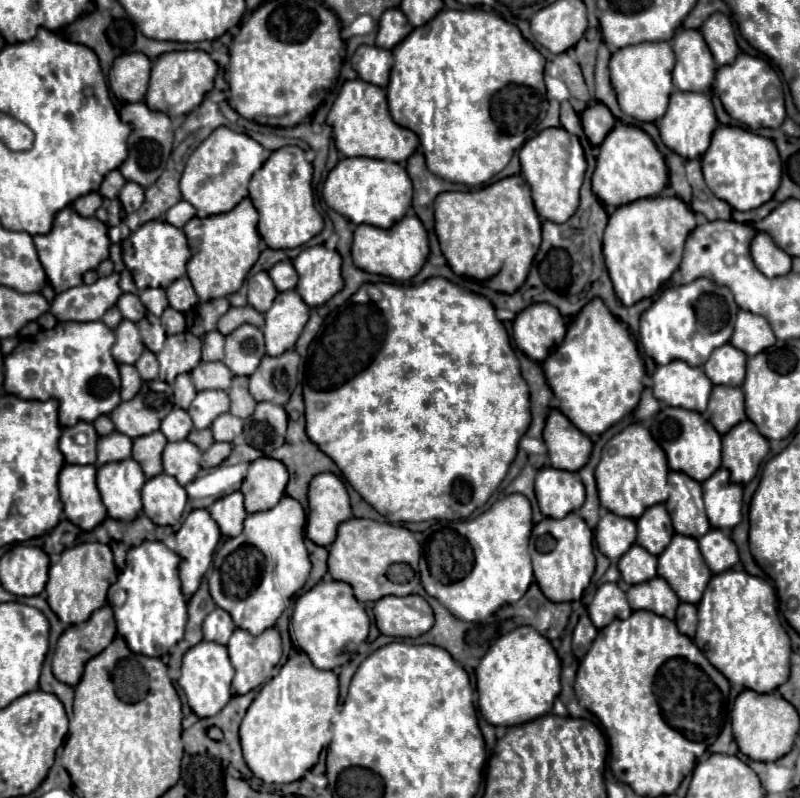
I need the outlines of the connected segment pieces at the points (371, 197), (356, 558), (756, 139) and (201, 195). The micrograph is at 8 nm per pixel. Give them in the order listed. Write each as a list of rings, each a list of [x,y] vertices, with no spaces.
[[[342,158],[336,168],[330,170],[322,194],[326,204],[350,222],[388,228],[394,226],[410,208],[412,182],[408,172],[396,162],[374,158]]]
[[[350,518],[338,526],[338,536],[330,546],[328,556],[328,572],[332,566],[332,578],[348,582],[354,588],[354,594],[360,602],[380,600],[382,596],[406,596],[412,594],[412,584],[393,584],[382,581],[386,576],[388,566],[394,562],[406,562],[418,570],[420,560],[420,544],[414,534],[404,526],[392,526],[388,522],[376,522],[366,518]]]
[[[718,126],[712,134],[712,144],[702,156],[702,172],[708,188],[734,210],[752,210],[772,198],[780,184],[782,162],[776,144],[770,138],[758,136],[736,126]]]
[[[220,126],[190,154],[180,180],[182,196],[204,216],[228,212],[242,198],[248,196],[248,182],[252,174],[266,162],[268,156],[270,152],[264,150],[250,136],[238,134],[226,126]]]

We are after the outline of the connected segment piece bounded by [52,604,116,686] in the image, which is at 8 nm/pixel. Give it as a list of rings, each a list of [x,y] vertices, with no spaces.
[[[106,604],[102,606],[100,610],[96,610],[88,622],[82,622],[82,624],[76,624],[76,626],[70,626],[64,630],[64,634],[60,636],[58,644],[56,644],[56,652],[54,652],[54,660],[52,660],[52,672],[54,676],[68,684],[68,686],[76,686],[80,676],[82,676],[82,670],[86,666],[86,662],[100,654],[100,650],[104,650],[112,638],[116,636],[116,622],[114,622],[114,614],[112,614],[112,608]]]

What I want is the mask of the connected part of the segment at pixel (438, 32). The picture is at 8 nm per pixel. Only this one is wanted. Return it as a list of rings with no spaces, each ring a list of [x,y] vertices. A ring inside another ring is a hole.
[[[478,8],[472,10],[440,10],[430,22],[418,26],[400,42],[394,50],[394,68],[386,86],[390,114],[402,128],[416,132],[419,149],[426,156],[426,166],[432,174],[466,184],[480,186],[492,176],[502,172],[514,150],[524,144],[524,136],[502,134],[490,116],[490,98],[506,84],[522,84],[534,90],[546,92],[544,88],[544,56],[520,34],[518,26]]]

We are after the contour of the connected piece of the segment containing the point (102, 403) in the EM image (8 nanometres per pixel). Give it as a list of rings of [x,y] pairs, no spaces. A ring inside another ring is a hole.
[[[58,322],[50,330],[24,338],[16,350],[4,360],[4,392],[16,394],[24,400],[56,398],[60,402],[60,424],[74,426],[80,420],[94,422],[100,414],[110,414],[120,404],[120,376],[118,364],[112,358],[114,332],[104,322]]]

